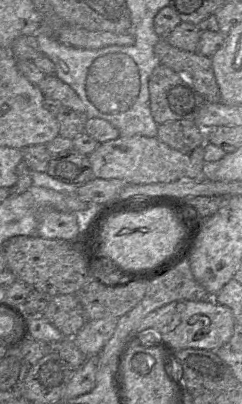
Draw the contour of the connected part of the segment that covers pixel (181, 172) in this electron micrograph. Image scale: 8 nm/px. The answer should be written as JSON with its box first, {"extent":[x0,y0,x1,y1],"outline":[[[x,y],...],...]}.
{"extent":[89,136,207,184],"outline":[[[120,136],[98,145],[89,156],[93,177],[120,179],[127,184],[172,182],[179,179],[207,179],[203,165],[194,163],[190,154],[169,147],[157,137]]]}

